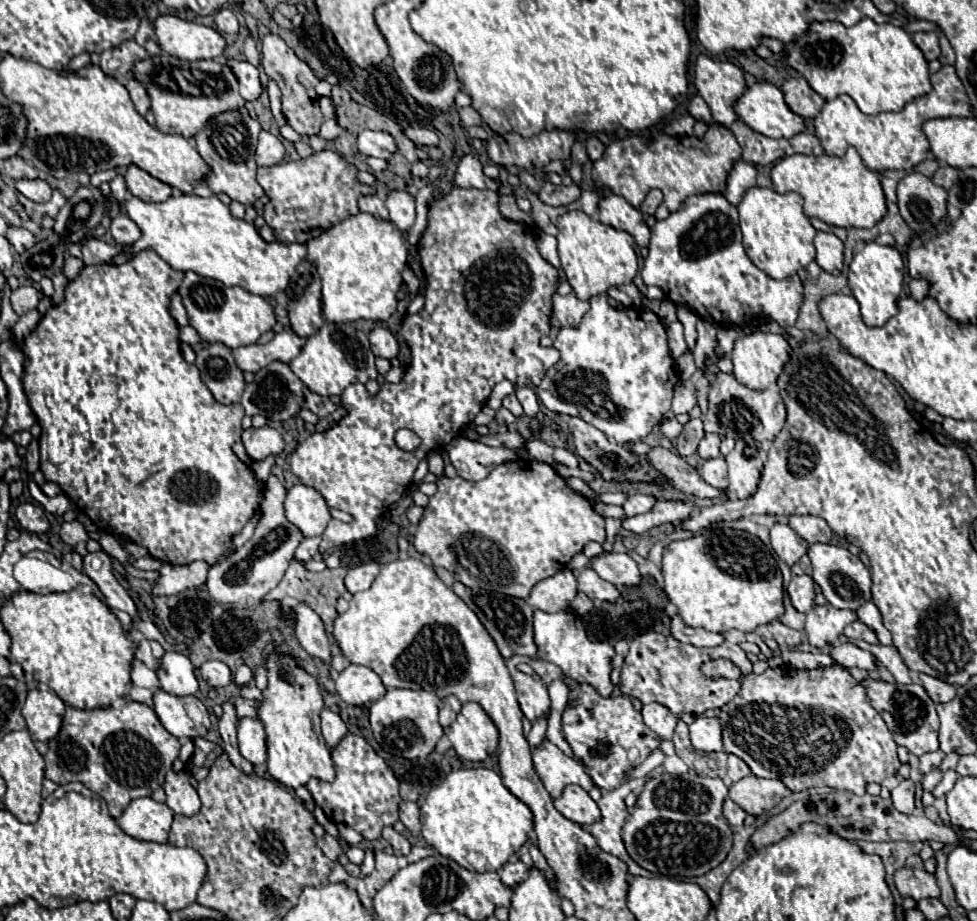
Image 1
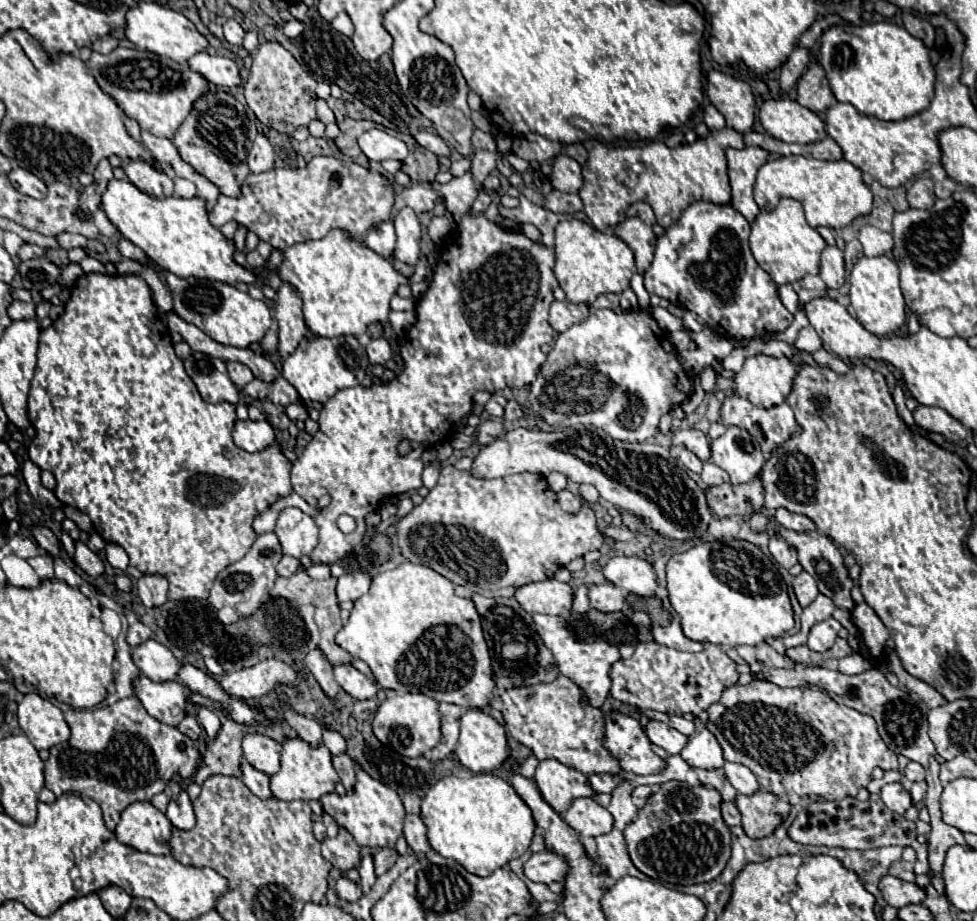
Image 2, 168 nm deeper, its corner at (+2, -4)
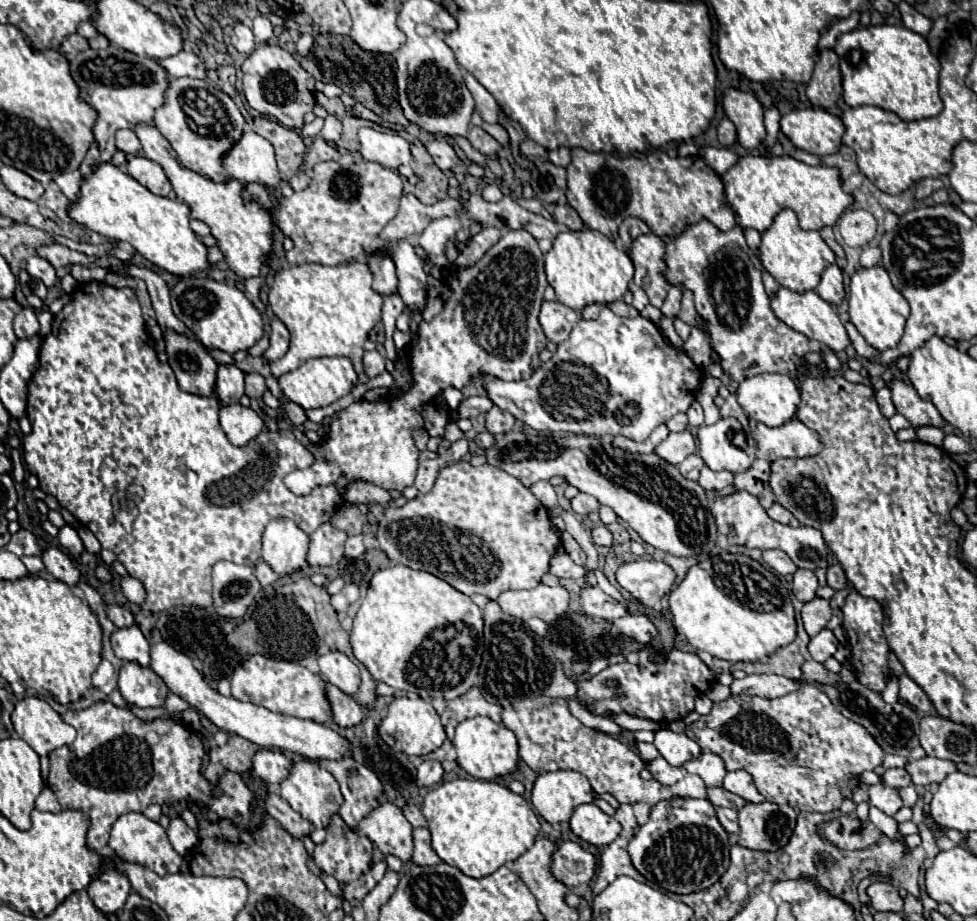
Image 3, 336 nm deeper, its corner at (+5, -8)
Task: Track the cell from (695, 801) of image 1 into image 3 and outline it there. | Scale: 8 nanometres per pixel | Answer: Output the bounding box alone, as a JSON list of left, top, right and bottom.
[629,797,729,893]

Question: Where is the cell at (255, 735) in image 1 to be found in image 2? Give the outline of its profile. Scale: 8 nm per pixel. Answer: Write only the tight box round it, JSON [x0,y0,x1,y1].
[242,733,280,775]

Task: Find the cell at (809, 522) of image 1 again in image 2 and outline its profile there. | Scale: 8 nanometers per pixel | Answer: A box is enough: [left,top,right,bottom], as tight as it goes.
[776,509,816,531]

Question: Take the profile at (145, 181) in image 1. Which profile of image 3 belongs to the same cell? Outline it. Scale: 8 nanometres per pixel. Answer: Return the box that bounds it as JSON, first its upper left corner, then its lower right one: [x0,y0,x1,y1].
[127,155,171,197]

